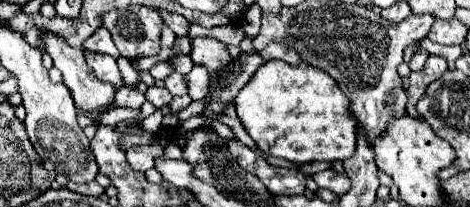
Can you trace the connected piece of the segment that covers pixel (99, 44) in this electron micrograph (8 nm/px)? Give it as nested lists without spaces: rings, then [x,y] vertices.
[[[100,27],[92,37],[88,37],[84,41],[84,49],[90,49],[94,53],[106,53],[106,55],[112,55],[112,57],[118,57],[118,49],[112,41],[112,35],[106,27]]]

